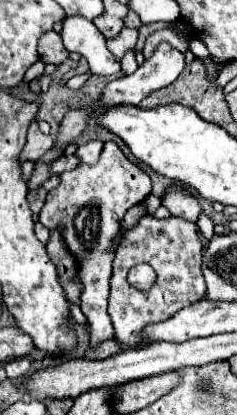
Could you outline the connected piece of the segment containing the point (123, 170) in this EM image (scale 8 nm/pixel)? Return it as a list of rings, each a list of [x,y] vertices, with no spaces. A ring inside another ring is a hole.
[[[105,143],[101,159],[97,165],[85,165],[61,173],[61,183],[57,189],[49,191],[47,201],[39,213],[39,221],[55,229],[63,225],[63,237],[69,245],[69,251],[77,257],[79,273],[81,273],[81,311],[89,319],[89,347],[101,345],[113,337],[111,317],[107,313],[109,299],[109,279],[111,279],[111,263],[113,263],[113,239],[119,233],[119,223],[129,207],[143,201],[151,193],[149,175],[131,163],[117,143]],[[119,203],[119,205],[115,205]]]

